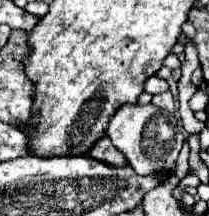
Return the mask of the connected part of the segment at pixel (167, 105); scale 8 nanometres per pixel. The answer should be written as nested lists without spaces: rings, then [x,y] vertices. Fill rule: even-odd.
[[[164,91],[164,93],[154,95],[152,103],[156,103],[156,105],[162,107],[162,109],[168,109],[168,111],[174,111],[174,109],[176,109],[176,107],[174,107],[174,97],[172,97],[170,91]]]

